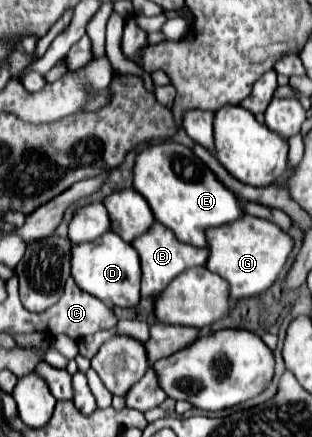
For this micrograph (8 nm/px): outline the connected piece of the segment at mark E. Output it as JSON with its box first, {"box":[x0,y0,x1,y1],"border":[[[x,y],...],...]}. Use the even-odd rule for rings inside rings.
{"box":[133,143,243,247],"border":[[[179,143],[147,147],[135,161],[133,187],[147,199],[159,223],[169,227],[179,241],[195,247],[207,247],[205,231],[209,227],[233,223],[243,217],[237,195],[227,189],[189,147]]]}

